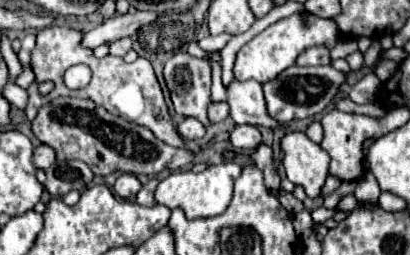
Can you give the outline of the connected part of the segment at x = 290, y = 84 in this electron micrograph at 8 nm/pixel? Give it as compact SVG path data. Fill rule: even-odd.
M292 65L286 71L282 71L276 79L264 83L264 97L268 113L278 121L292 121L292 119L304 119L314 117L322 113L340 93L340 85L344 85L348 79L348 73L338 71L330 65L318 65L318 67L298 67Z

